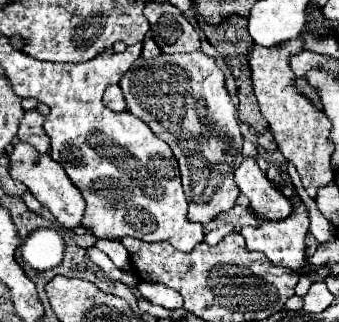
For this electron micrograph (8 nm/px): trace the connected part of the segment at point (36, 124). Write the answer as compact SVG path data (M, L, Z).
M29 110L29 112L25 112L25 116L19 124L19 132L17 132L19 140L31 144L41 154L49 152L49 138L45 136L43 122L45 122L45 116L41 116L37 110Z

